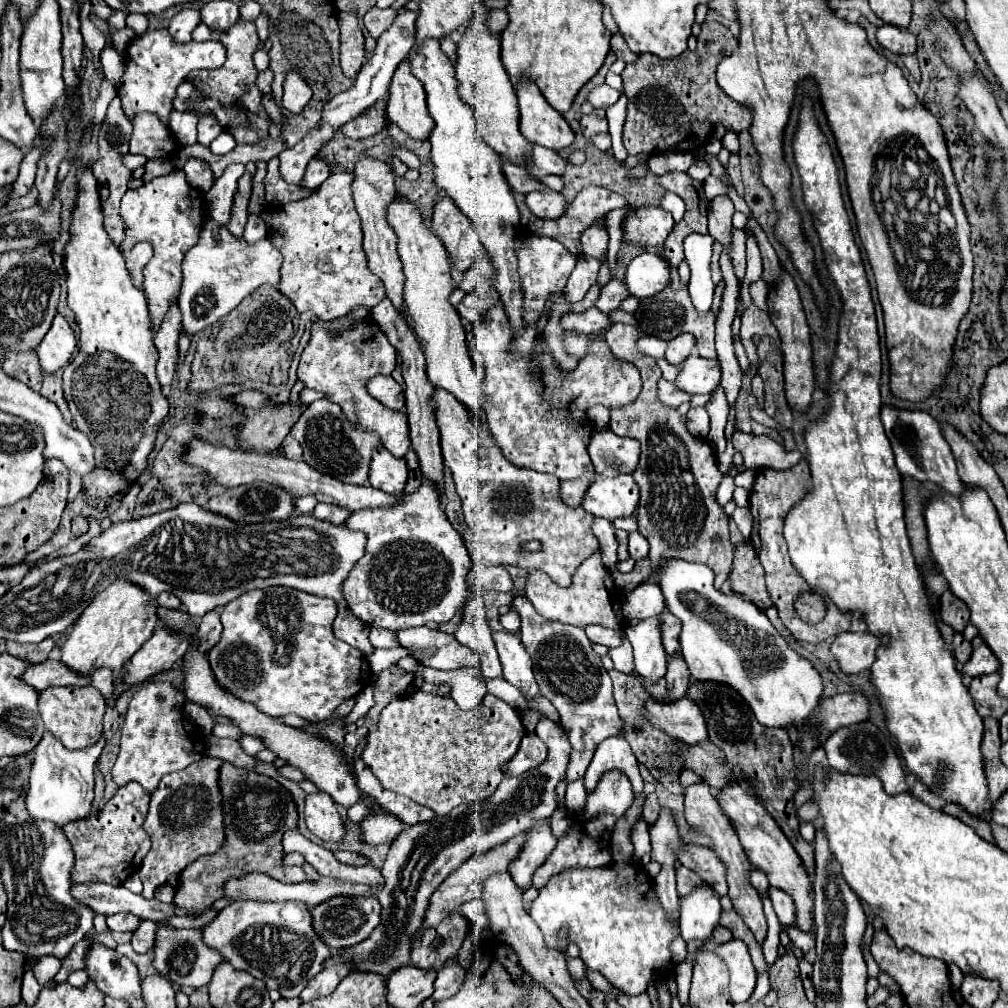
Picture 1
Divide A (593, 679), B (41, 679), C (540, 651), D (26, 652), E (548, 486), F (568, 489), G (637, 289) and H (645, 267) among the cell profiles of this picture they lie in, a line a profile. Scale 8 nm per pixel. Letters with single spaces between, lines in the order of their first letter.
A C
B
D
E
F
G H

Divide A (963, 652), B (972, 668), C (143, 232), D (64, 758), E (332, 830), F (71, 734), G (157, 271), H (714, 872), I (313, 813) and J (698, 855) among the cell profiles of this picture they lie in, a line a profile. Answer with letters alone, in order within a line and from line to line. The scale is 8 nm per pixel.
A
B
C G
D
E I
F
H J

